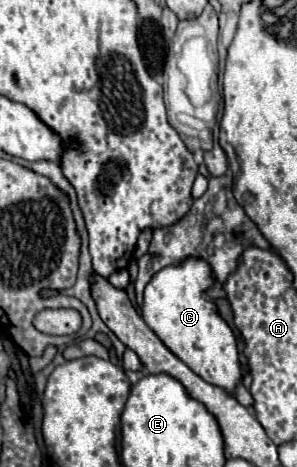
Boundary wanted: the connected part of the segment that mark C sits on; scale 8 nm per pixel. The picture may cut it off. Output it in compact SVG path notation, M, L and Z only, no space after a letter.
M187 257L185 261L177 263L177 265L167 265L165 269L157 271L149 285L143 291L143 307L141 307L141 315L143 321L153 329L153 333L187 365L191 367L199 377L203 377L205 381L227 389L229 393L233 393L235 385L241 381L241 369L239 369L239 351L237 351L237 339L235 333L231 331L231 327L221 319L217 305L213 303L213 299L207 299L207 291L215 285L215 277L213 277L213 267L201 259L201 257Z

